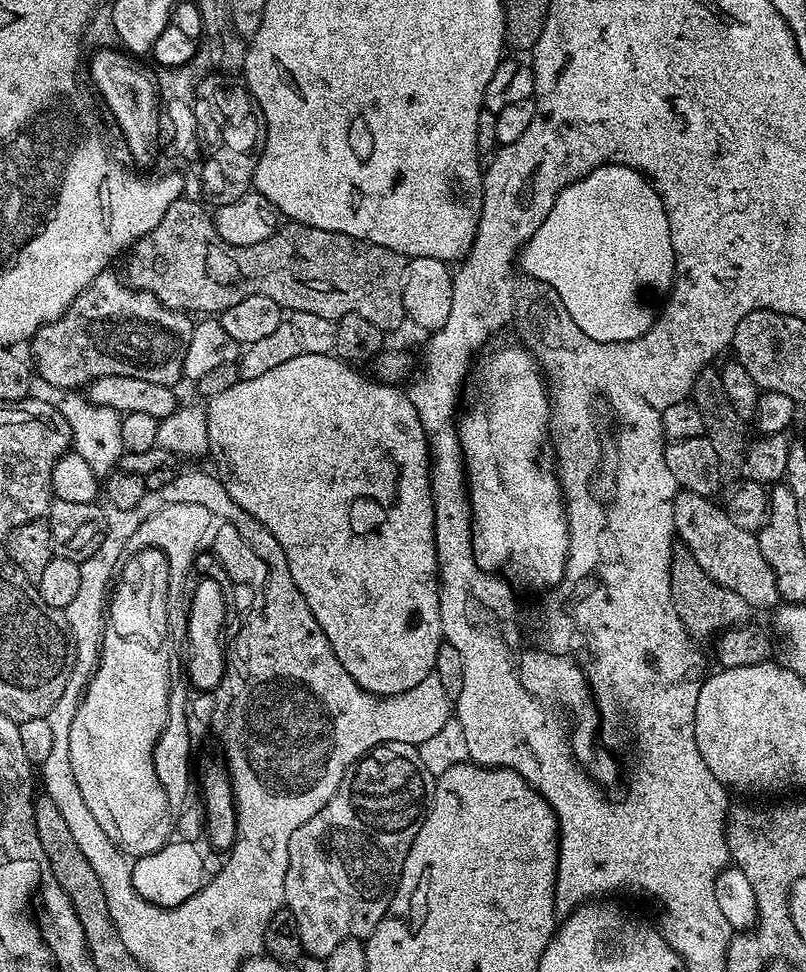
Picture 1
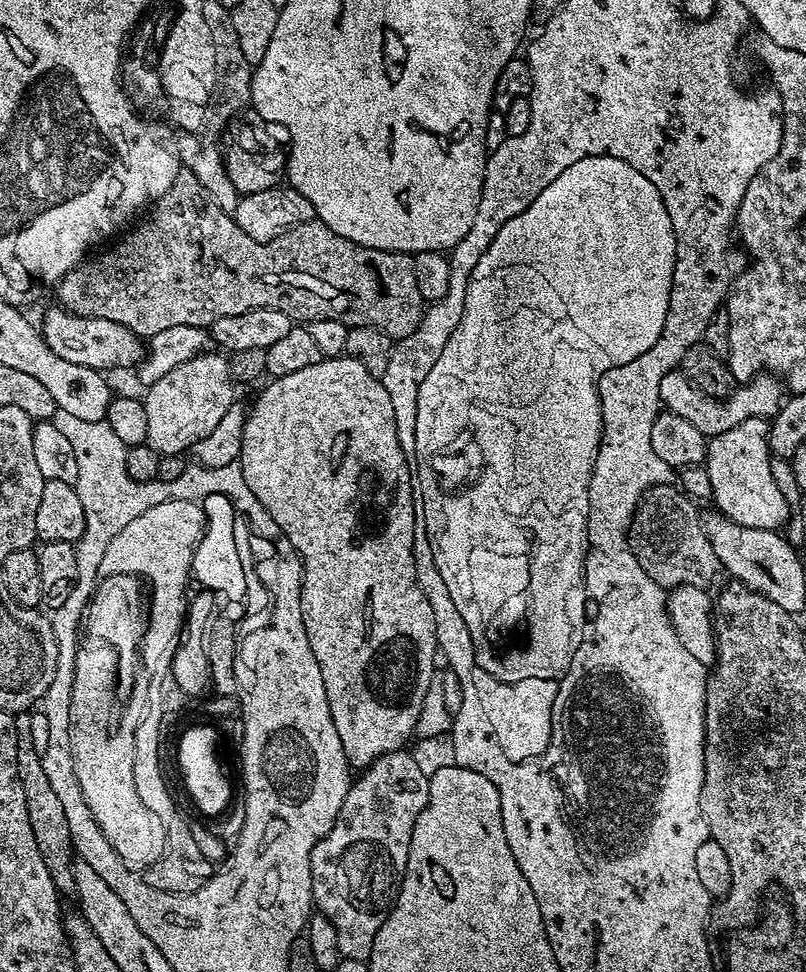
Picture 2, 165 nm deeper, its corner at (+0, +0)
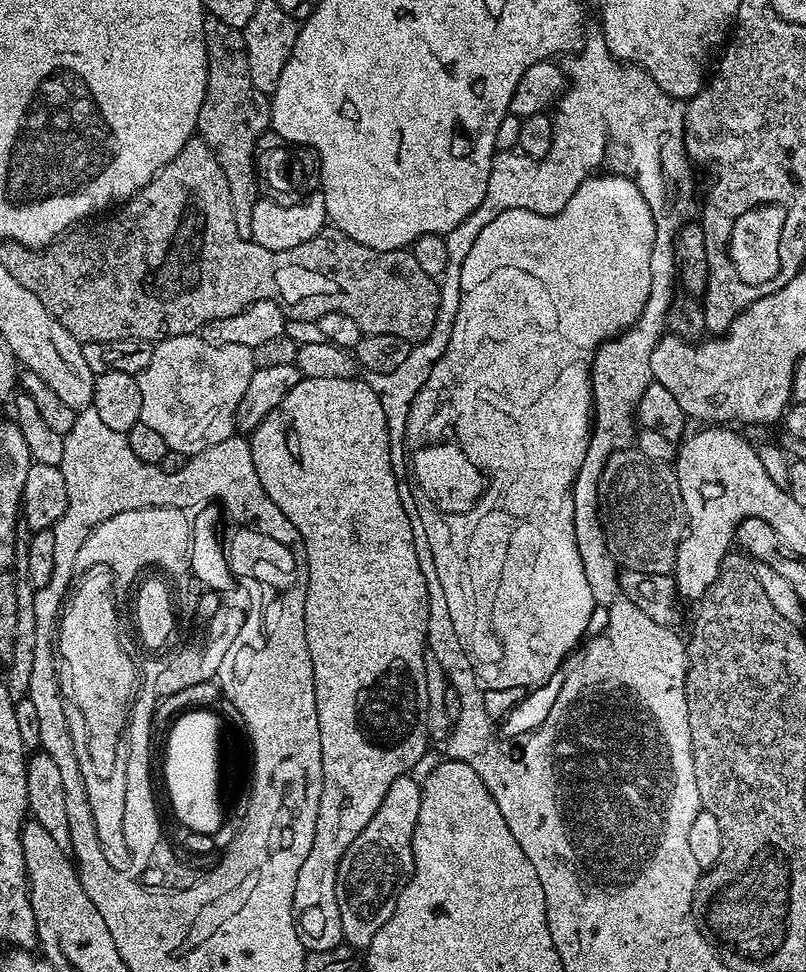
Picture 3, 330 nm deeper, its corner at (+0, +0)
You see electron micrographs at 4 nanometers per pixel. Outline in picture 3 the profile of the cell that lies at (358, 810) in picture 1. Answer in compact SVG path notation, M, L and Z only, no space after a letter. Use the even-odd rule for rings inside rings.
M410 775L399 776L390 782L390 790L386 790L386 798L370 818L366 830L350 842L346 854L338 862L336 871L336 893L338 894L338 914L342 918L343 943L357 950L367 950L370 942L374 942L374 934L386 926L386 922L394 914L394 906L402 885L412 874L412 831L418 822L418 806L422 806L422 784Z

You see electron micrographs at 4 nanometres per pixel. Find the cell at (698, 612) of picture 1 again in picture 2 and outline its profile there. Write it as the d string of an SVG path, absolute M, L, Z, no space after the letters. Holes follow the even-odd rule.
M675 483L671 484L660 484L654 485L652 488L646 490L644 495L640 497L640 503L636 505L634 509L634 519L630 524L630 539L636 543L636 551L640 555L640 566L642 570L646 572L658 584L658 586L664 588L665 590L671 590L674 588L681 588L684 585L692 585L695 588L703 588L707 589L709 587L708 583L711 582L712 579L715 578L716 575L721 575L722 569L720 563L718 562L718 558L714 554L714 546L710 546L710 542L706 538L706 534L704 533L704 525L702 523L702 512L701 509L694 503L691 495L682 493L676 489L677 485Z

